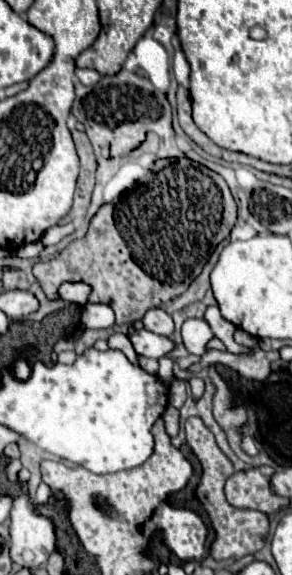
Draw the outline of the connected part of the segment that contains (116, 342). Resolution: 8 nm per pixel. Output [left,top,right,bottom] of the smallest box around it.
[107,333,137,365]

